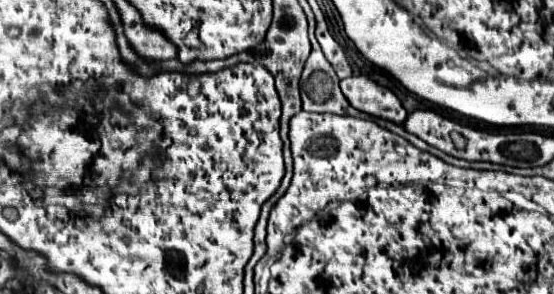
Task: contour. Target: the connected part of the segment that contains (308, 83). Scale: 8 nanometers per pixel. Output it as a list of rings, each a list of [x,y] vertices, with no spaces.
[[[314,27],[310,29],[310,41],[312,41],[312,53],[306,61],[302,79],[300,79],[300,91],[302,91],[302,109],[312,113],[336,113],[336,115],[352,115],[352,117],[368,117],[362,111],[356,111],[346,97],[342,95],[338,83],[340,79],[332,73],[332,65],[324,57],[316,37]]]

